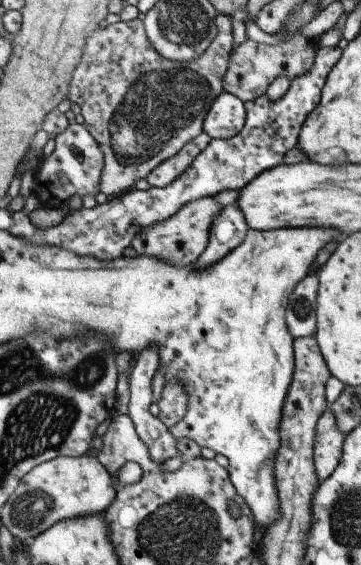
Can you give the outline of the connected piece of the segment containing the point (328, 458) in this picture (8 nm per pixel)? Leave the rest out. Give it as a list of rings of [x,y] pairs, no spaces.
[[[329,408],[318,418],[314,428],[313,468],[318,484],[334,471],[341,456],[341,445],[345,436],[338,433]]]

